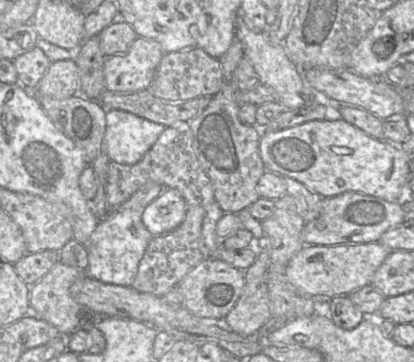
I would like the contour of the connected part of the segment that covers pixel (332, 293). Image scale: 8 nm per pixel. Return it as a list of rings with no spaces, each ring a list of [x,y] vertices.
[[[379,242],[335,246],[305,245],[290,259],[286,275],[302,294],[311,297],[325,295],[331,298],[348,296],[353,291],[371,284],[374,273],[391,252]]]

